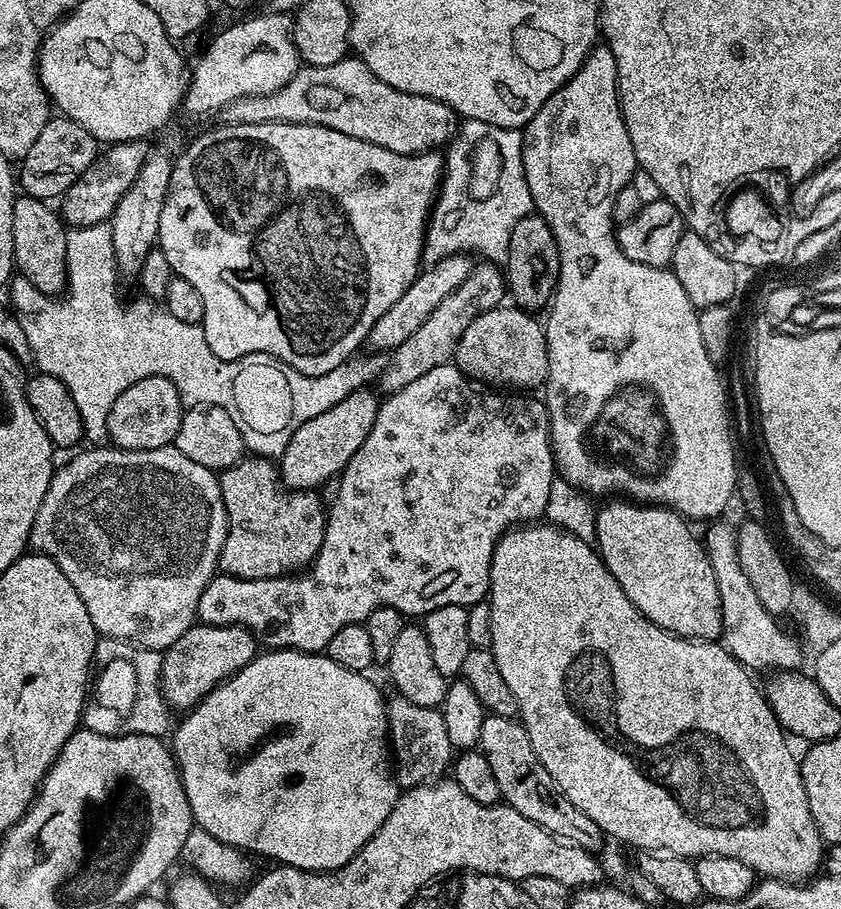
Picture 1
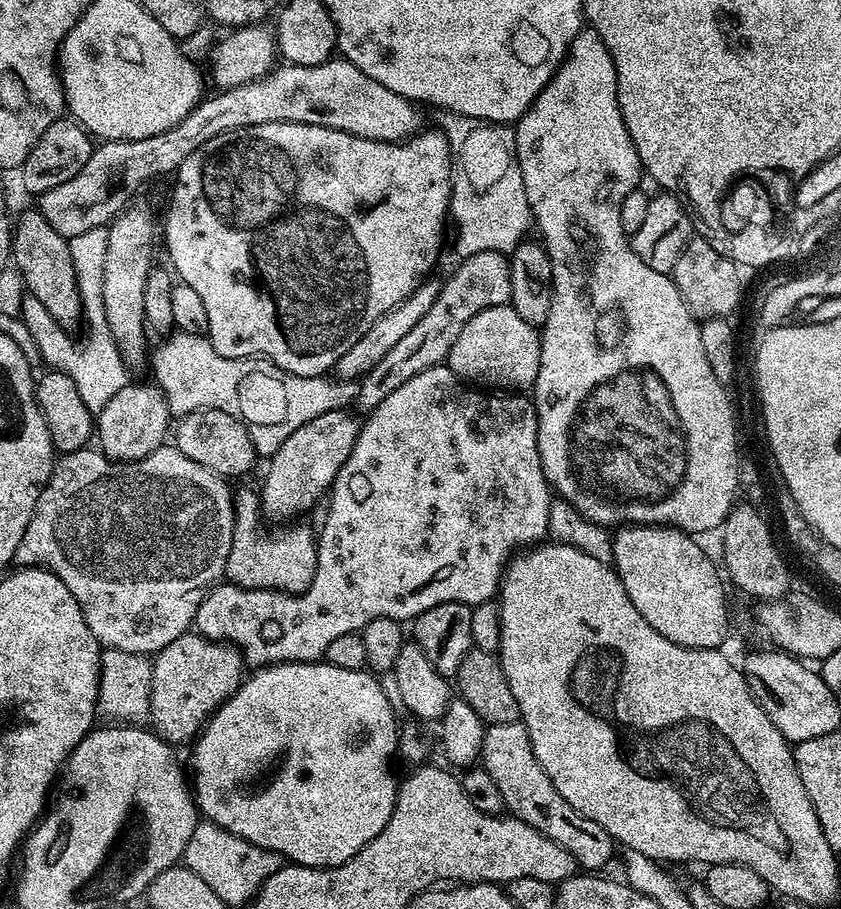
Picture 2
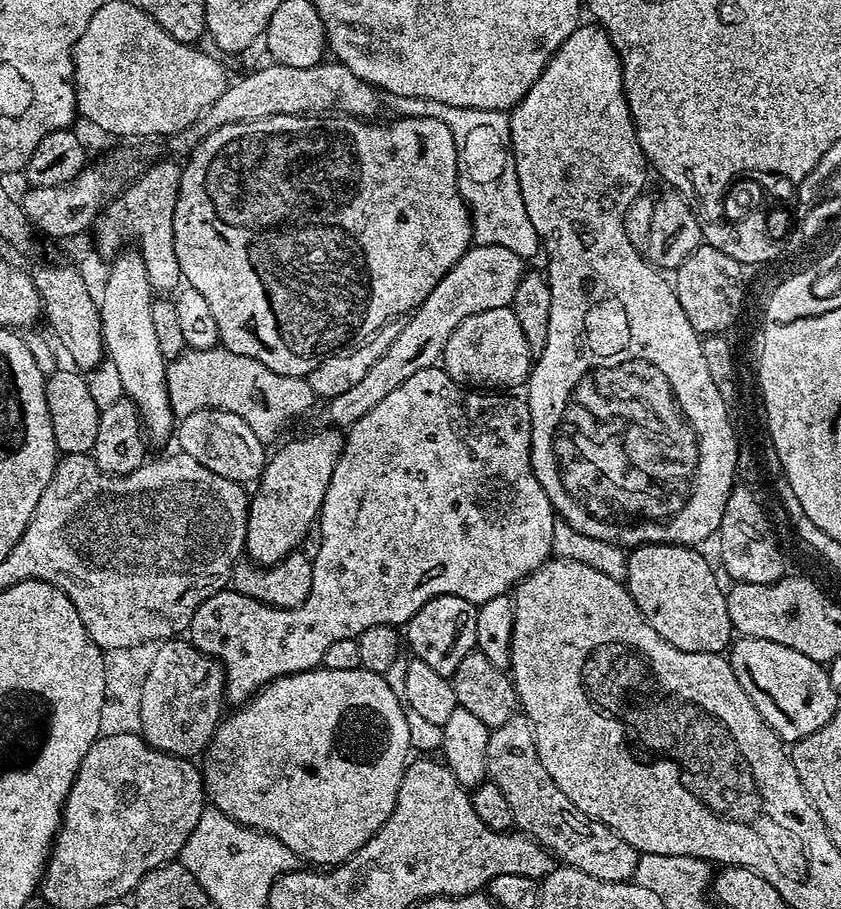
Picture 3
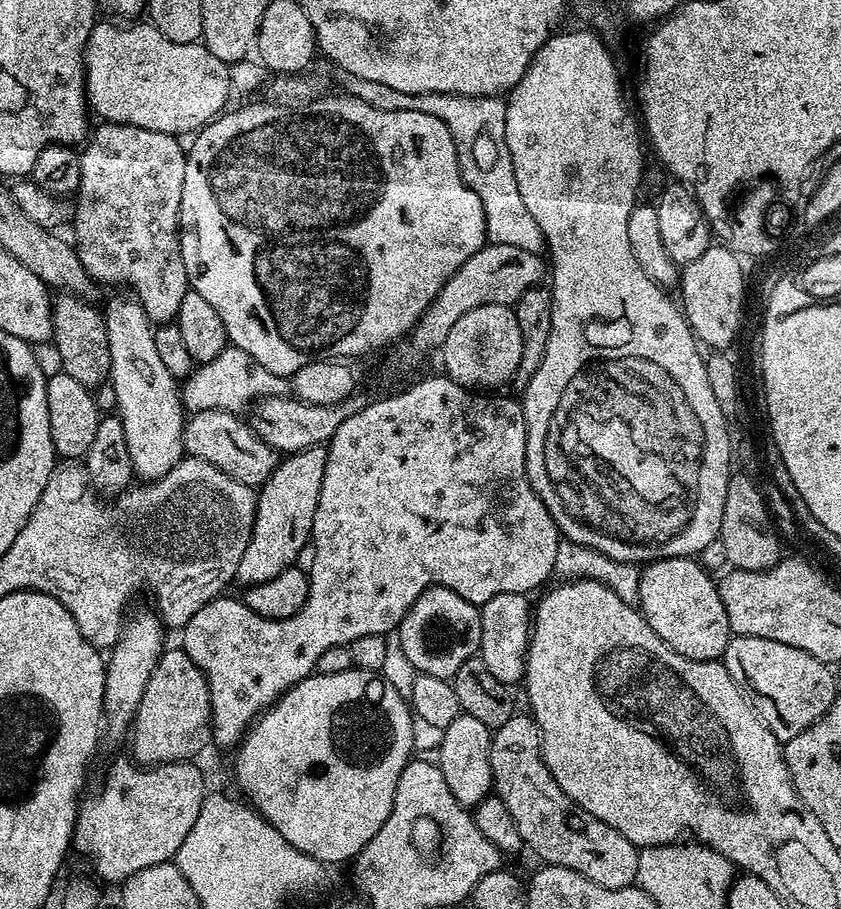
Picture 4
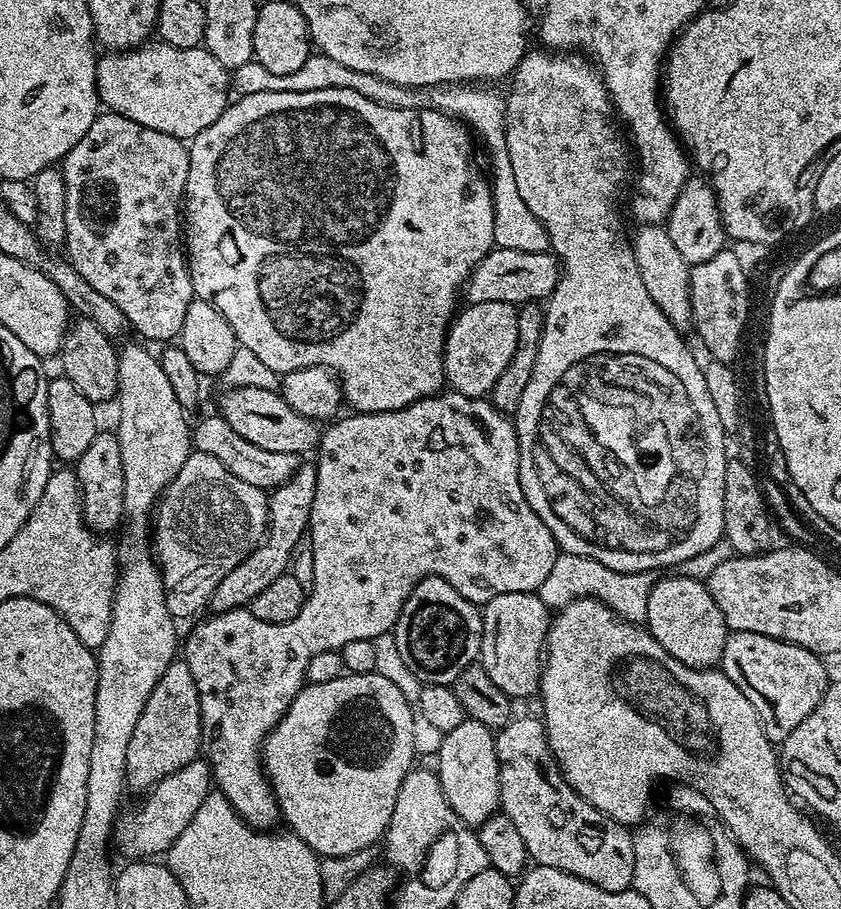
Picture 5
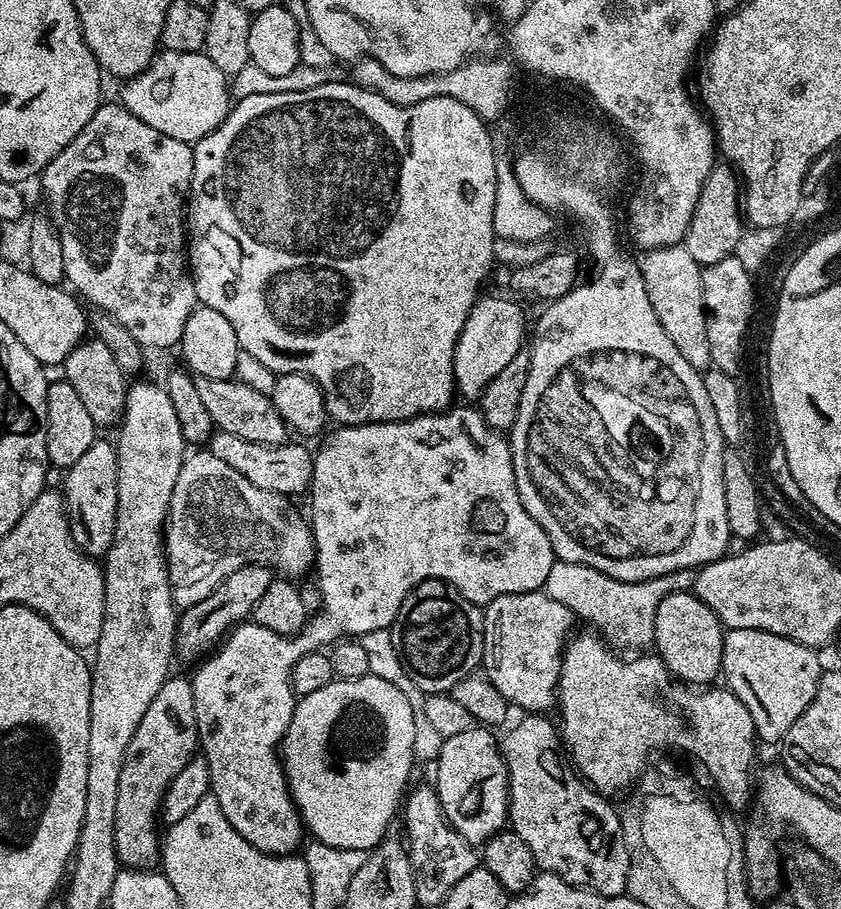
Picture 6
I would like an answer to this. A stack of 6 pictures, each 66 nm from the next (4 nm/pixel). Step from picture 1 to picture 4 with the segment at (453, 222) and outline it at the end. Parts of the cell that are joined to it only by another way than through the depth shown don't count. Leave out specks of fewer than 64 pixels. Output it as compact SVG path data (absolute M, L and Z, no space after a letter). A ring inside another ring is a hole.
M337 71L336 80L343 91L349 96L356 96L362 102L374 106L374 110L418 110L418 114L434 114L450 130L454 138L456 153L460 159L462 178L482 198L482 206L486 214L486 230L488 240L502 246L517 246L522 250L539 255L545 249L544 235L538 228L537 222L531 217L529 210L522 203L518 191L518 182L514 177L514 162L510 154L510 146L506 146L506 103L499 96L451 96L449 92L434 94L406 94L403 90L394 90L383 82L370 82L370 78L358 78L349 72Z

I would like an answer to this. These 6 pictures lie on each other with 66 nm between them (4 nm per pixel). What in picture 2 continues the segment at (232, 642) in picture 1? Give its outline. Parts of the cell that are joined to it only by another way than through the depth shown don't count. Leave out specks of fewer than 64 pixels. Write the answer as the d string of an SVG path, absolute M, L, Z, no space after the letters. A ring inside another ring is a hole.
M189 630L155 653L150 682L150 724L173 746L195 741L216 709L225 704L245 679L243 652L223 640L208 640Z

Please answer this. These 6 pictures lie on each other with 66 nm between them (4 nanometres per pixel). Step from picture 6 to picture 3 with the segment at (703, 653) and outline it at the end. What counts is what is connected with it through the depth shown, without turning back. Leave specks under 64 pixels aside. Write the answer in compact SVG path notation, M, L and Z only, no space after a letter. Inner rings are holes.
M641 544L628 552L628 593L644 616L645 622L654 626L670 646L687 652L723 653L734 639L734 629L730 622L728 597L725 589L720 589L720 580L714 569L708 565L706 557L695 547L686 544Z

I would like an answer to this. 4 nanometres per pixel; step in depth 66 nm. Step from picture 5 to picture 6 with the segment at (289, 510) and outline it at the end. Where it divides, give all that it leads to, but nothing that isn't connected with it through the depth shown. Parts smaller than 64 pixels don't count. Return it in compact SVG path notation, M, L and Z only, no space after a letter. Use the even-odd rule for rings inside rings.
M247 564L234 574L223 580L202 602L183 609L179 613L176 625L176 652L184 660L195 661L213 651L220 641L236 627L237 624L247 621L252 615L252 608L266 594L266 586L274 579L273 569L263 564Z

